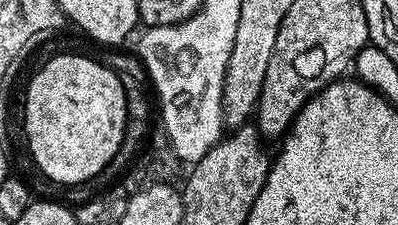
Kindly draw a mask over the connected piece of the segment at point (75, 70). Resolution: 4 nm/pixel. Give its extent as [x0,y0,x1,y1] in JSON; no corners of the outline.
[23,53,127,185]

